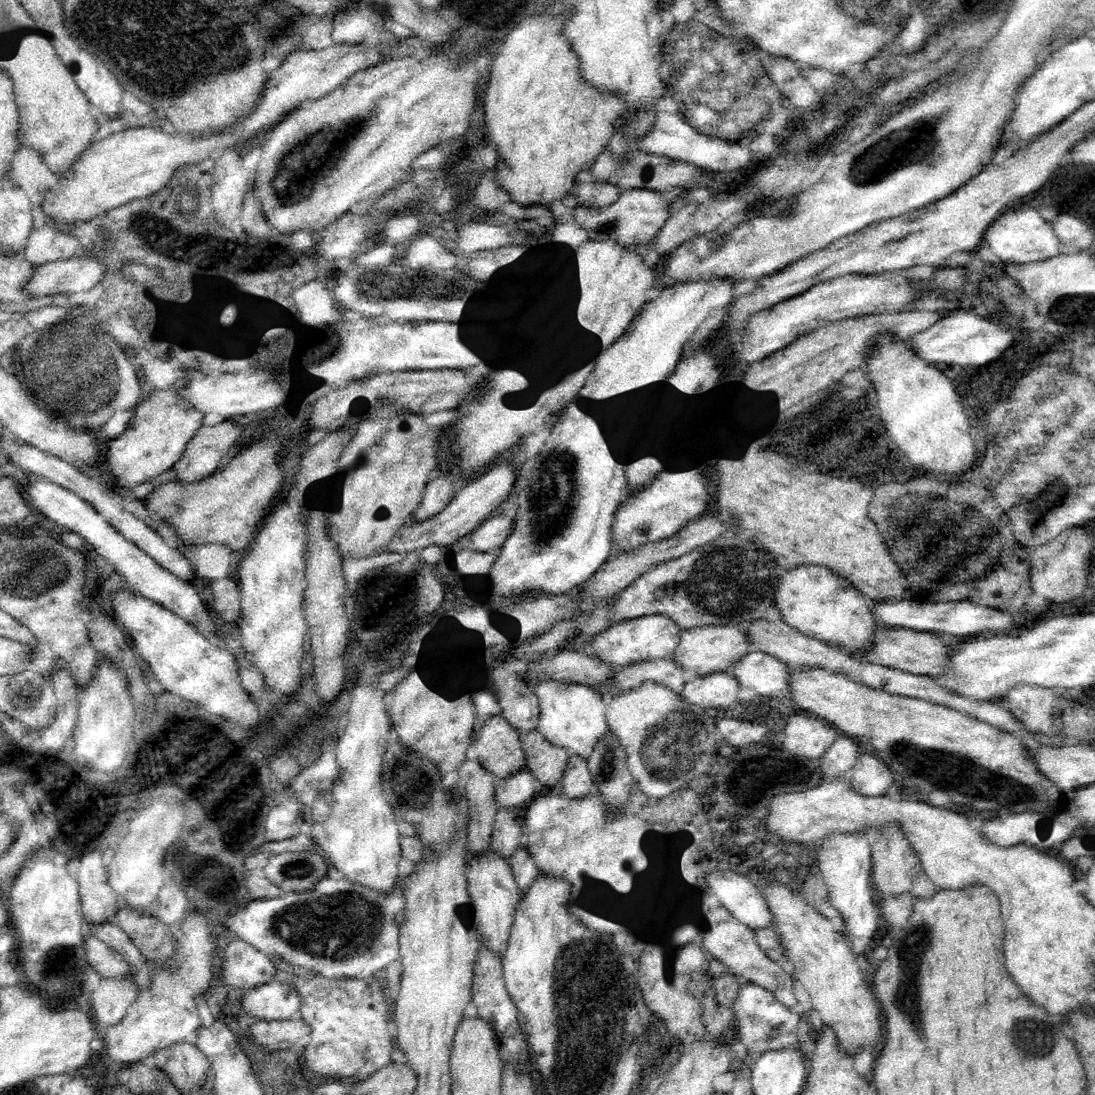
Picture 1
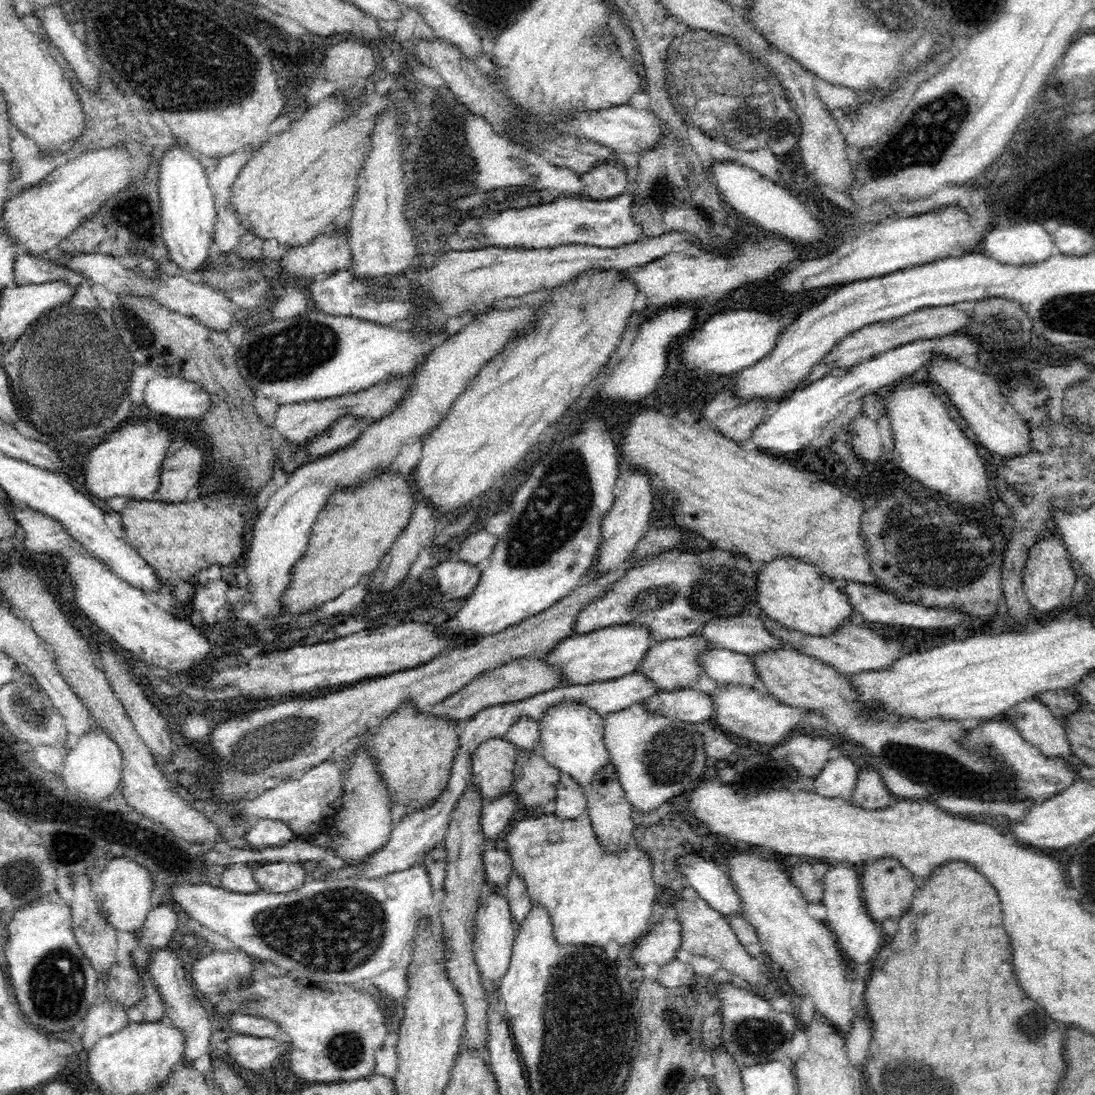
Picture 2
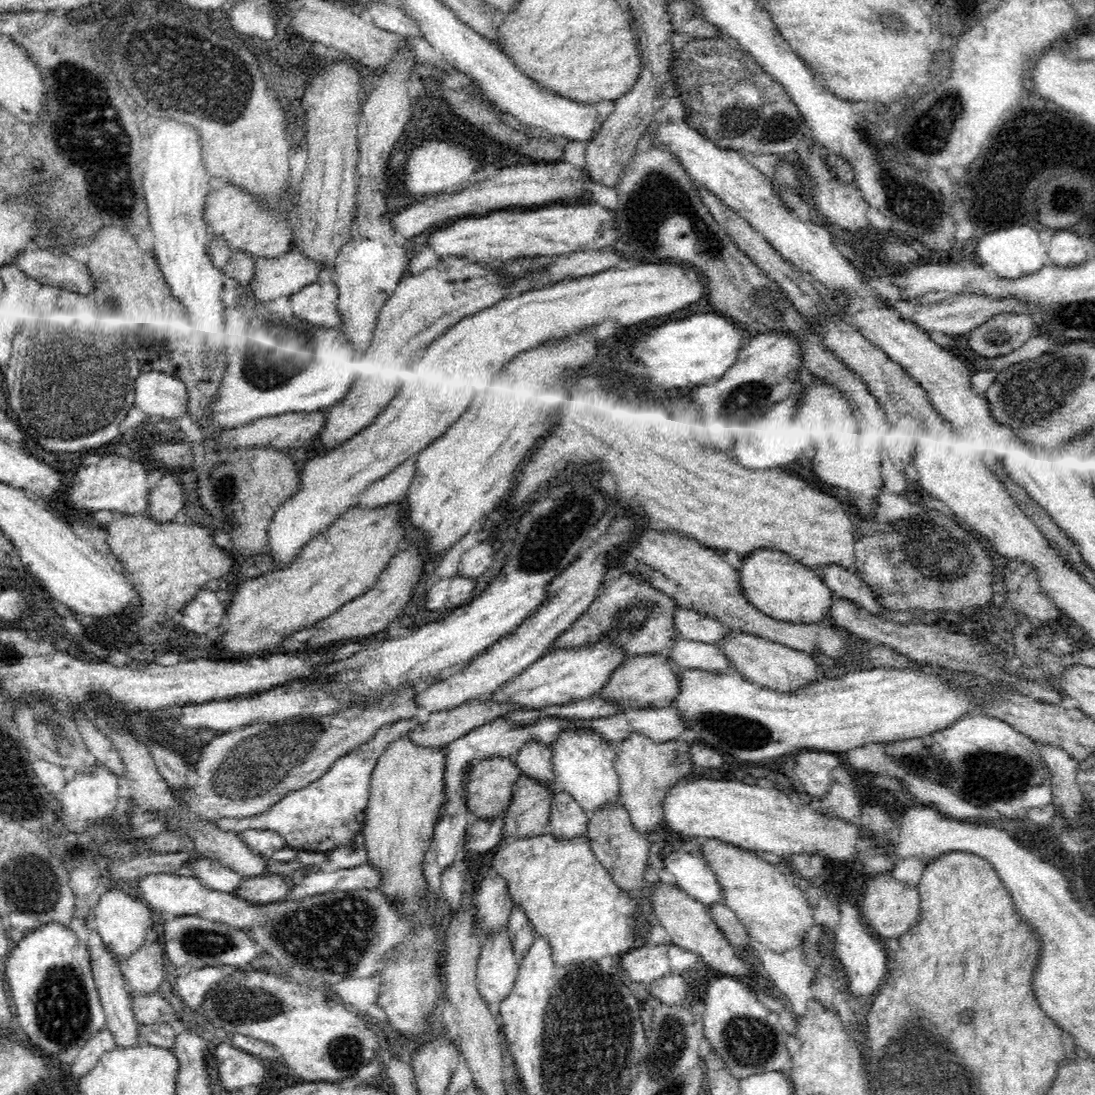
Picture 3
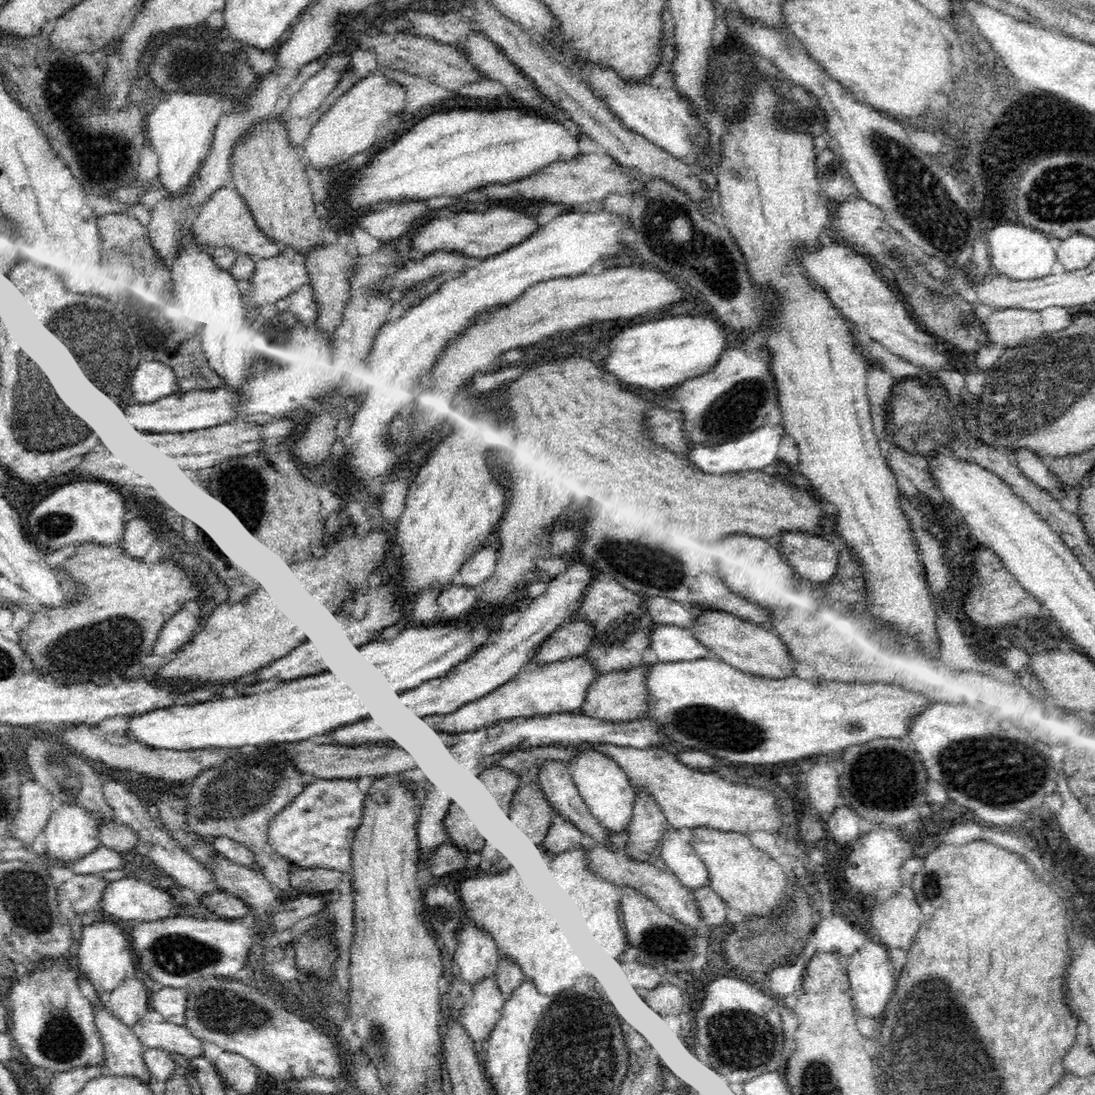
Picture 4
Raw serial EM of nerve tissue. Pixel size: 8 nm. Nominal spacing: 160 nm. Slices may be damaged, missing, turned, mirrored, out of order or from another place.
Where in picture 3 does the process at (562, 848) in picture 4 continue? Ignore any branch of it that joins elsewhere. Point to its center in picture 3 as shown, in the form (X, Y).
(568, 821)

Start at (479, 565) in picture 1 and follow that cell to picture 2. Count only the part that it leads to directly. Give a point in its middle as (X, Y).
(456, 580)

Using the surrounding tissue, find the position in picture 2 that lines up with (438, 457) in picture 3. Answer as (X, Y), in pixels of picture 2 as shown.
(431, 456)

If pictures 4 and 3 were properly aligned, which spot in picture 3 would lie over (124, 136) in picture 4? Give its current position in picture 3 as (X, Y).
(116, 146)

